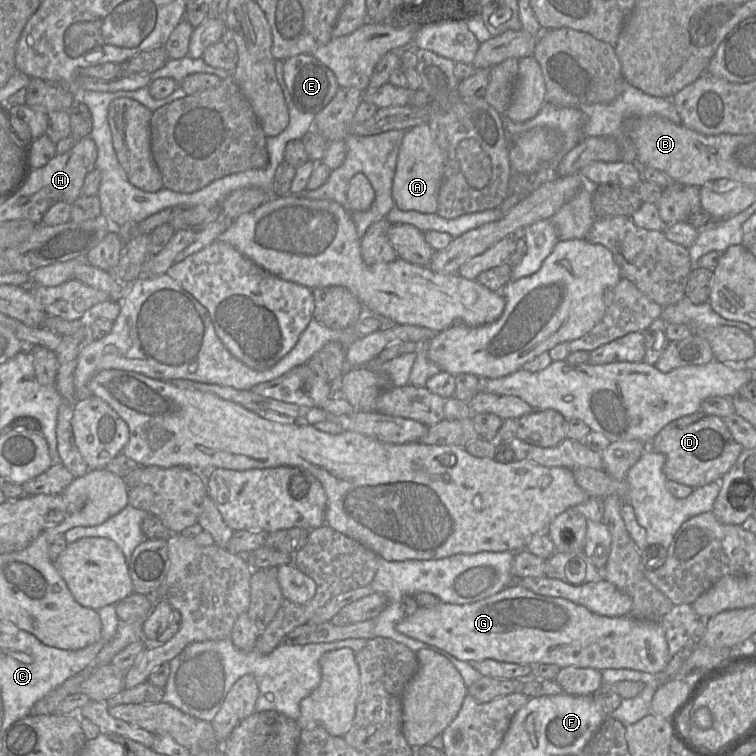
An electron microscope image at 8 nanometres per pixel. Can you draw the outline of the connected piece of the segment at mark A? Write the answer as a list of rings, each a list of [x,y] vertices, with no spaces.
[[[428,123],[406,131],[397,157],[396,170],[392,183],[392,196],[395,205],[404,211],[435,213],[438,208],[438,192],[444,173],[444,157]]]

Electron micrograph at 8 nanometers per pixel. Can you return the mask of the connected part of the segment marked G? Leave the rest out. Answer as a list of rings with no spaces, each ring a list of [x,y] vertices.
[[[510,584],[497,594],[470,604],[440,602],[434,607],[419,607],[411,616],[404,617],[396,630],[401,634],[436,646],[464,662],[492,659],[521,665],[555,664],[560,668],[631,669],[649,674],[661,672],[670,661],[664,629],[658,621],[642,621],[629,615],[605,617],[584,606],[560,597],[536,594],[520,584]]]

